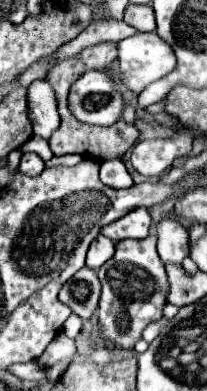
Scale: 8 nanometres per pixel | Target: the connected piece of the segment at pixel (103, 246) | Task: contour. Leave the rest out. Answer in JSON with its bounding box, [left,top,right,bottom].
[86,235,114,269]

